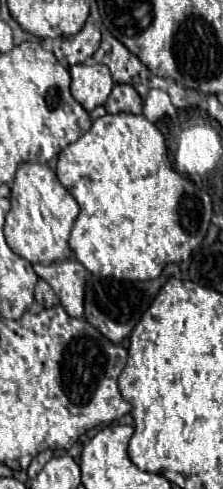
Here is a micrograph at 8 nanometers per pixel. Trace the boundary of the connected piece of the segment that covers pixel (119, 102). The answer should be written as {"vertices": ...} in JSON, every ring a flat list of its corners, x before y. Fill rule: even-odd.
{"vertices":[[115,84,113,92,109,94,105,102,105,108,109,114,119,114,119,112,141,114,143,102,131,84]]}

